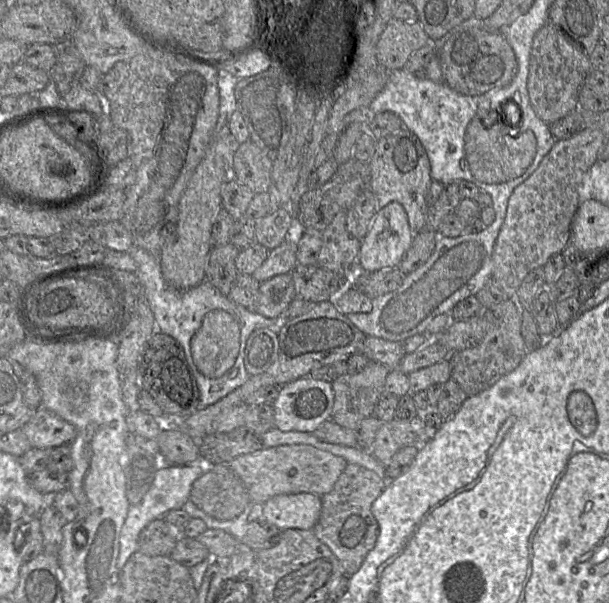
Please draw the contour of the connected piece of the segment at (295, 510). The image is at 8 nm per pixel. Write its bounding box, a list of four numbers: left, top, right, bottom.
[263,494,321,530]

